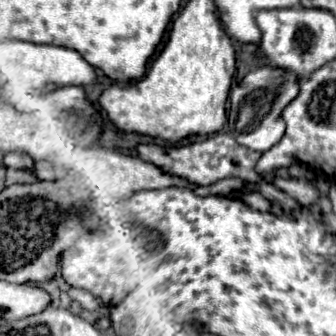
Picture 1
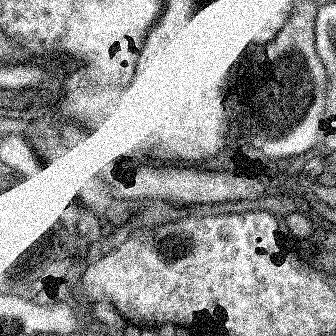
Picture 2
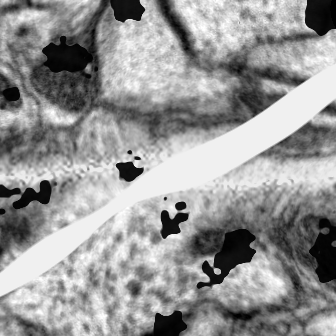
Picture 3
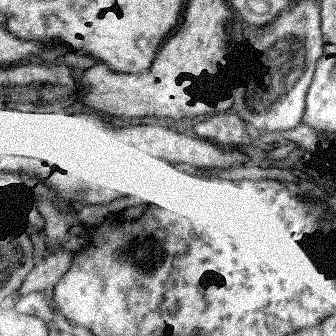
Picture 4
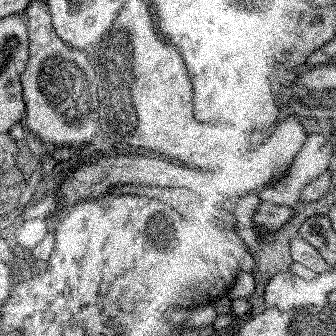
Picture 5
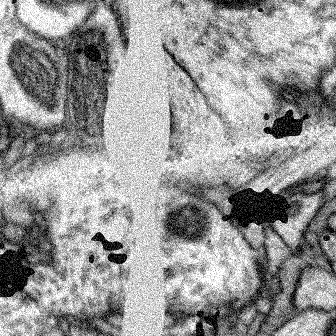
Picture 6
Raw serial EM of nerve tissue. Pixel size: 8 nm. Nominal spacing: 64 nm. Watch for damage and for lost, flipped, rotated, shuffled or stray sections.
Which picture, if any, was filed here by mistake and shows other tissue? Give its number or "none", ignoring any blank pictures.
none

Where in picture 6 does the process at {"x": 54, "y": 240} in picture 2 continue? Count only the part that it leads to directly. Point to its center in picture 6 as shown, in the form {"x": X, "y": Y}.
{"x": 335, "y": 223}

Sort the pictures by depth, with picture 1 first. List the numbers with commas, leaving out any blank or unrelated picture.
1, 3, 4, 2, 5, 6

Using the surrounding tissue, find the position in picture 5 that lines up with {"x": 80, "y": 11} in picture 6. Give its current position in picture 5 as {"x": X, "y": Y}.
{"x": 107, "y": 13}

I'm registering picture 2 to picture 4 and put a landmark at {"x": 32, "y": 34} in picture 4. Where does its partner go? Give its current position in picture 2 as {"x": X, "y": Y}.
{"x": 37, "y": 34}

